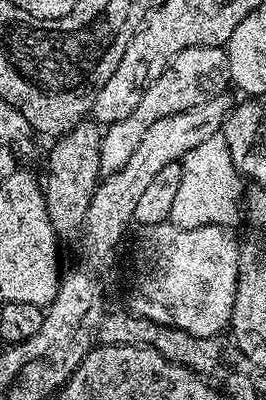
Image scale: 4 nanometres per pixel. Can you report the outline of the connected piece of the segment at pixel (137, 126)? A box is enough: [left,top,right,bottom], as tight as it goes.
[101,47,231,176]

